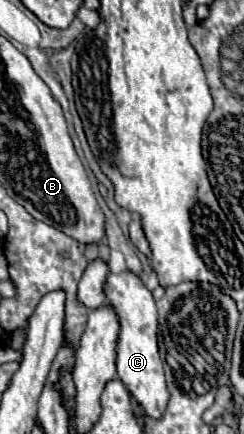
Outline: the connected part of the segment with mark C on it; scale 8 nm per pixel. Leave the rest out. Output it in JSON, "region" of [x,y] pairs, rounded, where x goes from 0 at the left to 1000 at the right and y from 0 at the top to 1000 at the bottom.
{"region":[[[537,624],[447,629],[430,647],[439,703],[488,735],[488,786],[480,786],[480,869],[512,882],[545,919],[586,938],[611,961],[660,961],[693,901],[668,869],[668,836],[643,804],[643,707],[619,671],[586,657],[578,638]]]}

